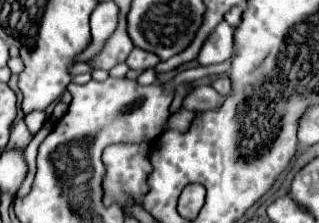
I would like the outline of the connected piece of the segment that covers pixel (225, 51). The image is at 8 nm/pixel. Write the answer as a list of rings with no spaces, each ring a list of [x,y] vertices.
[[[220,22],[204,42],[198,54],[198,62],[202,66],[226,62],[232,56],[232,34],[234,34],[234,28],[230,28],[226,22]]]

